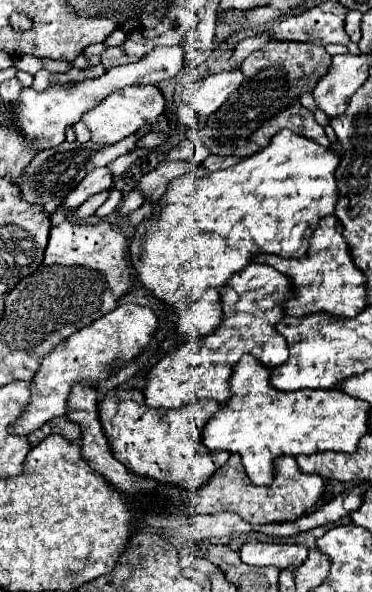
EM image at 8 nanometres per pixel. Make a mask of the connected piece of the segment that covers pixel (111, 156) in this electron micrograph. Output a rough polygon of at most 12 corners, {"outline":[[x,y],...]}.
{"outline":[[62,143],[38,153],[20,179],[22,199],[66,197],[90,171],[132,151],[114,145]]}

